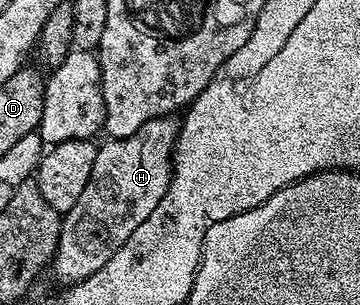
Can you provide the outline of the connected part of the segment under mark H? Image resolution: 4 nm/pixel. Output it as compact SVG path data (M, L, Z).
M171 115L159 116L134 130L130 138L108 138L97 147L90 179L82 194L78 194L78 202L63 213L60 222L60 237L50 272L61 280L61 285L77 284L90 278L94 270L102 270L118 254L122 242L154 214L154 206L162 202L172 177L172 151L180 133L179 123L172 119Z

